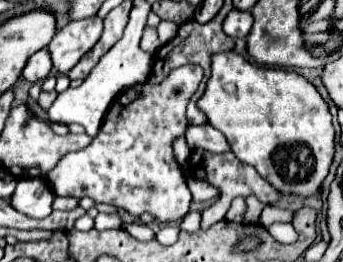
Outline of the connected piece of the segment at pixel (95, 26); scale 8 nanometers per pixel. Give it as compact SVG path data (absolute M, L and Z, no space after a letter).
M88 17L80 21L70 21L66 27L58 29L52 37L48 51L52 63L60 73L68 73L82 55L86 55L102 35L102 19Z

